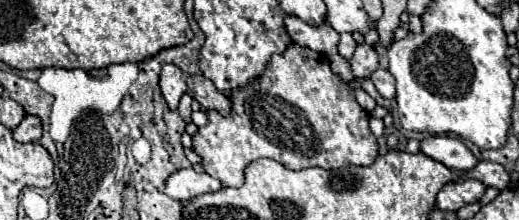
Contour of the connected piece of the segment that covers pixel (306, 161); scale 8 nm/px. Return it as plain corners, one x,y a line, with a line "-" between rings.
290,43
284,53
270,59
260,77
252,79
240,89
230,91
230,115
224,117
218,111
208,111
208,123
198,127
198,131
192,135
192,149
202,157
204,171
222,181
224,187
240,187
244,183
246,167
262,157
280,161
288,169
338,169
346,165
372,165
378,155
378,143
368,127
370,115
358,105
354,89
344,79
334,75
328,63
328,57
298,43

